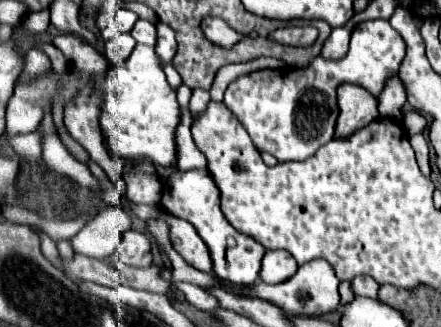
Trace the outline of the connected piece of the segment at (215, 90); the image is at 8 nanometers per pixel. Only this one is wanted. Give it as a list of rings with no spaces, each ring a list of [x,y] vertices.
[[[256,58],[256,60],[250,60],[250,62],[244,62],[244,64],[228,64],[224,68],[220,68],[220,72],[216,74],[216,80],[210,88],[210,98],[212,102],[222,102],[222,96],[226,92],[226,88],[238,78],[238,76],[244,76],[244,74],[252,74],[256,70],[276,70],[276,68],[284,68],[286,64],[278,58]]]

